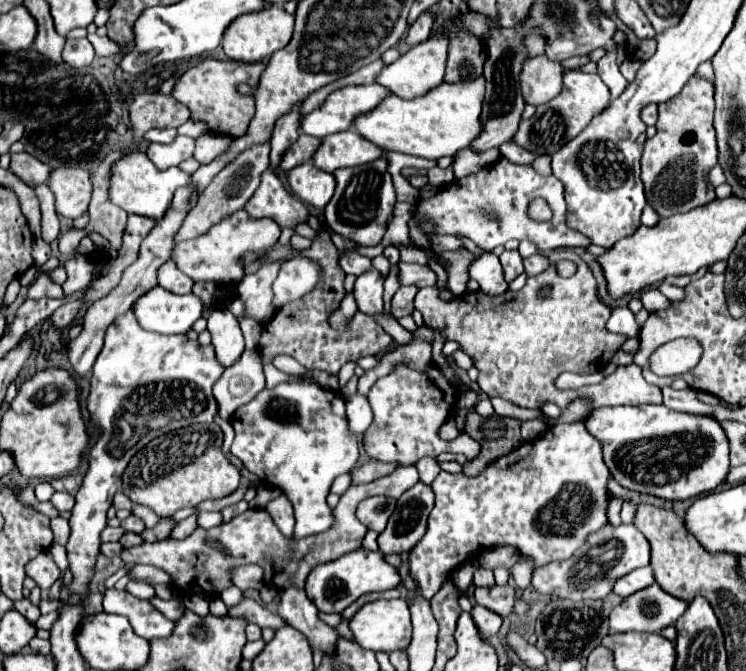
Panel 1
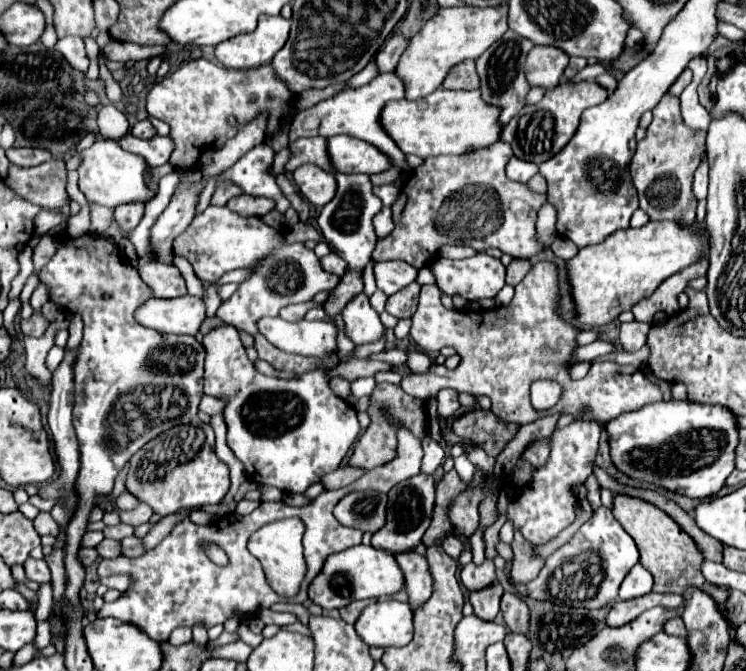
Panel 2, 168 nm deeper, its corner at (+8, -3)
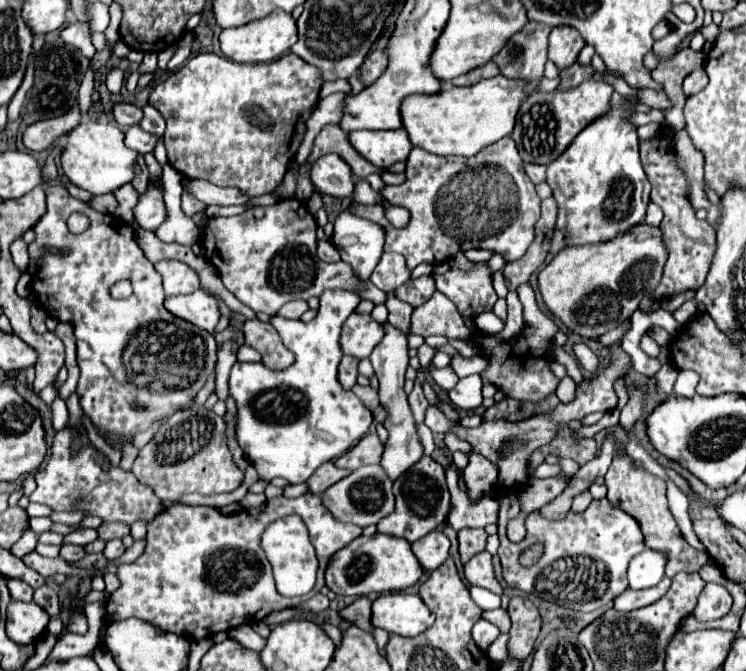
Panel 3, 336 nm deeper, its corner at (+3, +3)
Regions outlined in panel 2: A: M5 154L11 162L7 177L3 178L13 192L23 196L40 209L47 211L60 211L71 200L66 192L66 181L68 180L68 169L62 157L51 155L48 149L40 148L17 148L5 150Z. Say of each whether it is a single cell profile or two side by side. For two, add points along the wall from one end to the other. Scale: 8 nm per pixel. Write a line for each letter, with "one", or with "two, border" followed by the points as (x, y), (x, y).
A: two, border (53, 158), (30, 167), (11, 165)

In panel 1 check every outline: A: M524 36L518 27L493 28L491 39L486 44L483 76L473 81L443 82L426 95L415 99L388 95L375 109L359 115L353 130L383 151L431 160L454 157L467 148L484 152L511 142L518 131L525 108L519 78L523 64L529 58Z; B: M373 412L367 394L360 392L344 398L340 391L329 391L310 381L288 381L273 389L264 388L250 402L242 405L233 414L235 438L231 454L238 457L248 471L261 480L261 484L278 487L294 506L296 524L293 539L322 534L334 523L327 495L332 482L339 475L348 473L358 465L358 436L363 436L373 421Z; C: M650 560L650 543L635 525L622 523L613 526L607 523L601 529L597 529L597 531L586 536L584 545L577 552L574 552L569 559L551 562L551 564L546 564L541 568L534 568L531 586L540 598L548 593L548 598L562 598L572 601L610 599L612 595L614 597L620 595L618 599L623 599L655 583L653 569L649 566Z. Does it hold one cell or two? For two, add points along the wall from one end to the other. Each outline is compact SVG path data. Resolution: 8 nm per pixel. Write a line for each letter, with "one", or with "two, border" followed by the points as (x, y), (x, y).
A: two, border (483, 76), (484, 95), (480, 114), (482, 128), (470, 144), (471, 147)
B: two, border (345, 398), (344, 403), (348, 427), (357, 436)
C: two, border (648, 566), (639, 566), (621, 576), (613, 585), (613, 594)

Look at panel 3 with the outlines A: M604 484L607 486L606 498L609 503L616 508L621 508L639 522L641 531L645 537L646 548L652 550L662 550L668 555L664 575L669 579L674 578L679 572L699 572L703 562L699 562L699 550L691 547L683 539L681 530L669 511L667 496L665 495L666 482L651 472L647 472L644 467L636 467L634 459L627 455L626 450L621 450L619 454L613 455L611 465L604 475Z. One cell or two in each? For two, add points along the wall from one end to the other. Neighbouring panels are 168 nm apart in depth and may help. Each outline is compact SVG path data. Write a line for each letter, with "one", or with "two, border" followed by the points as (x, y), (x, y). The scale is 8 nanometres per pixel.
A: one

